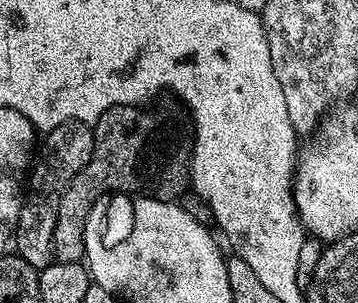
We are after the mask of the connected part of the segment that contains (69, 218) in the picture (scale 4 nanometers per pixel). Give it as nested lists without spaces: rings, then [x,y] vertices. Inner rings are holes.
[[[134,105],[110,107],[94,123],[94,147],[90,155],[90,163],[74,175],[74,179],[66,187],[58,203],[58,215],[54,223],[54,239],[52,240],[52,256],[62,263],[80,261],[84,251],[84,232],[86,219],[90,219],[90,211],[100,197],[110,193],[131,193],[141,197],[153,197],[156,201],[171,201],[184,196],[190,185],[190,153],[180,142],[180,137],[159,117],[151,113],[151,108]]]

